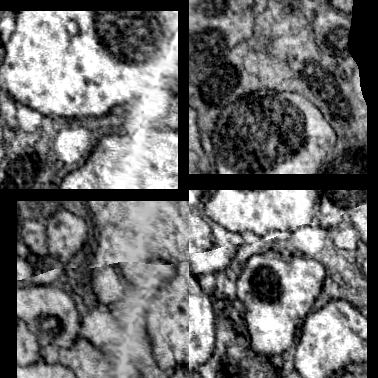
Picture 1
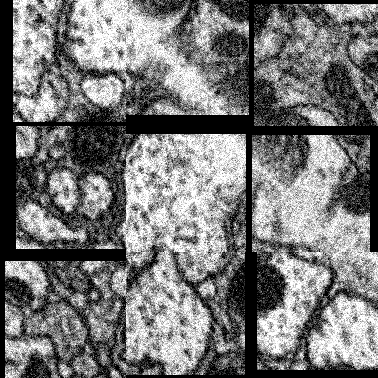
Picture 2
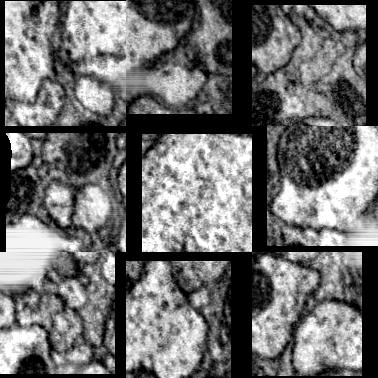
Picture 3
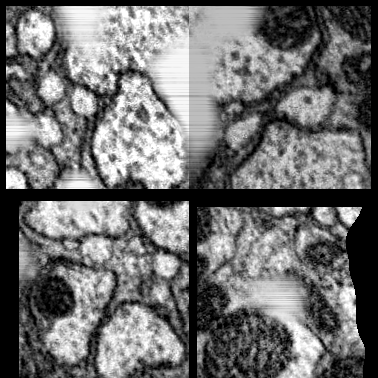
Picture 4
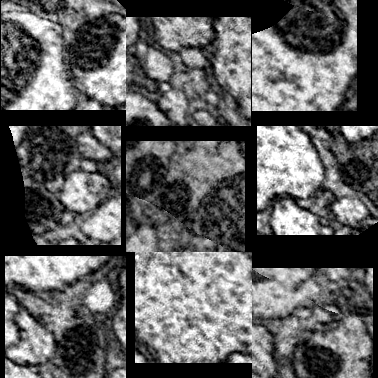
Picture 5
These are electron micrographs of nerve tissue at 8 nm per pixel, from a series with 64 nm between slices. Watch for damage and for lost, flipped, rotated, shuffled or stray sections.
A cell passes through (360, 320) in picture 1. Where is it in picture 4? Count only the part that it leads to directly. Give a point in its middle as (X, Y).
(135, 337)

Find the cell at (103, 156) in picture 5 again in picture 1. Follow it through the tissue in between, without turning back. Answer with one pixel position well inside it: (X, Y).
(34, 233)

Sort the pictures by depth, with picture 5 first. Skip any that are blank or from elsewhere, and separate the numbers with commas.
5, 1, 4, 3, 2

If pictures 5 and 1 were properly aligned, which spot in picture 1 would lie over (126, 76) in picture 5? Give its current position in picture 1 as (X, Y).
(74, 277)

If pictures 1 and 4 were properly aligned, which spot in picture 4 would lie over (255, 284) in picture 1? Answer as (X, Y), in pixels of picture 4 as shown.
(47, 297)

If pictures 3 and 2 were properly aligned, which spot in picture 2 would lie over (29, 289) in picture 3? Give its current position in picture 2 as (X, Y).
(37, 300)

